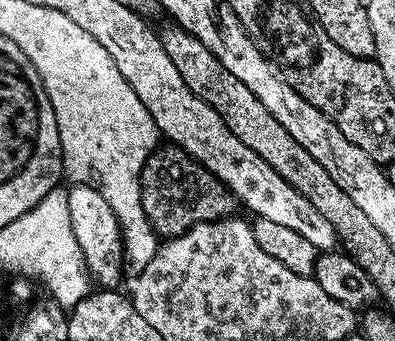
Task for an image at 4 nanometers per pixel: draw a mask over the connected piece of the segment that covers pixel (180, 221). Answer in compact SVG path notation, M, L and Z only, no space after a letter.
M163 143L154 149L139 174L142 208L156 235L179 236L201 221L233 215L238 203L231 192L200 162L174 144Z

